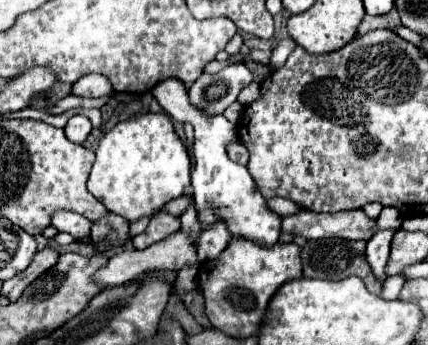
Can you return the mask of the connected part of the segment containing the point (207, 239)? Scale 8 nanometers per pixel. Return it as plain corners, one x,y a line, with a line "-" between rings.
215,226
215,230
203,230
199,236
199,254
200,262
215,260
219,258
219,254
229,246
231,242
231,232
227,230
227,226

